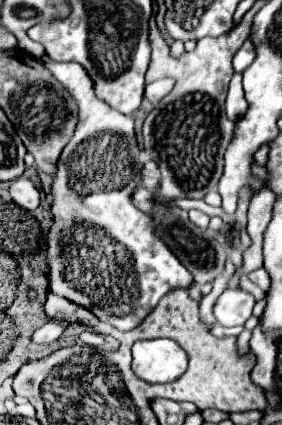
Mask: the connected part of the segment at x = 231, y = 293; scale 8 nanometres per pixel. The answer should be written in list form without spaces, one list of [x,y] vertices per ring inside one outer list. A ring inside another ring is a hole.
[[[227,289],[215,301],[213,315],[217,323],[225,327],[237,327],[237,325],[245,325],[245,321],[251,317],[253,305],[255,305],[255,299],[251,293],[243,289]]]

